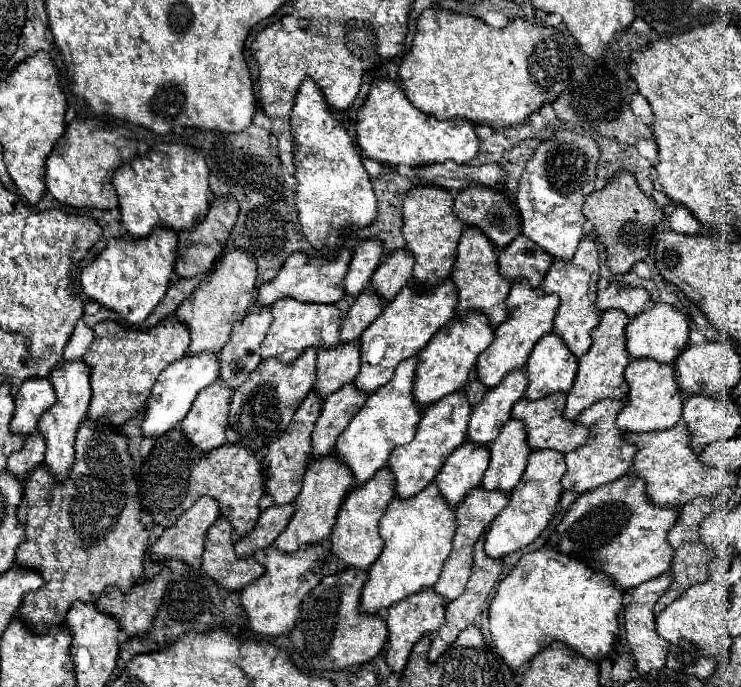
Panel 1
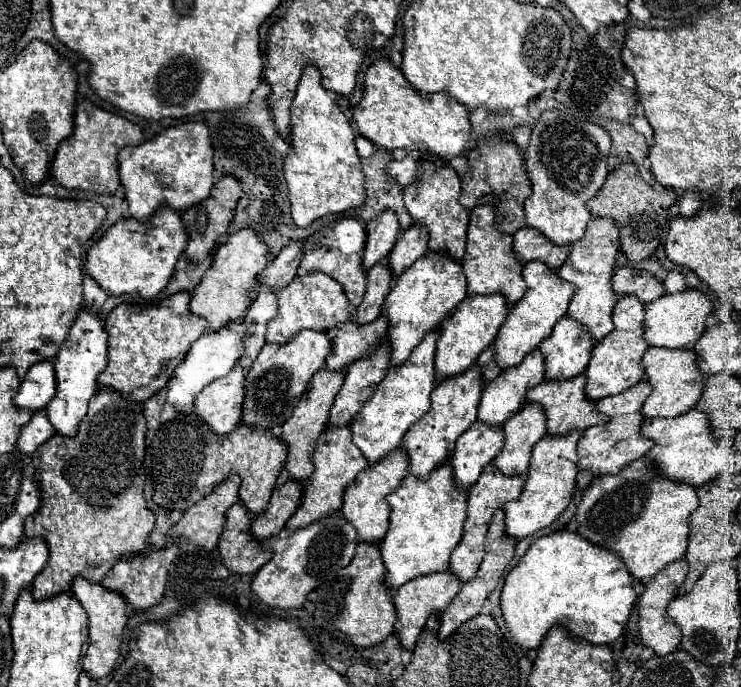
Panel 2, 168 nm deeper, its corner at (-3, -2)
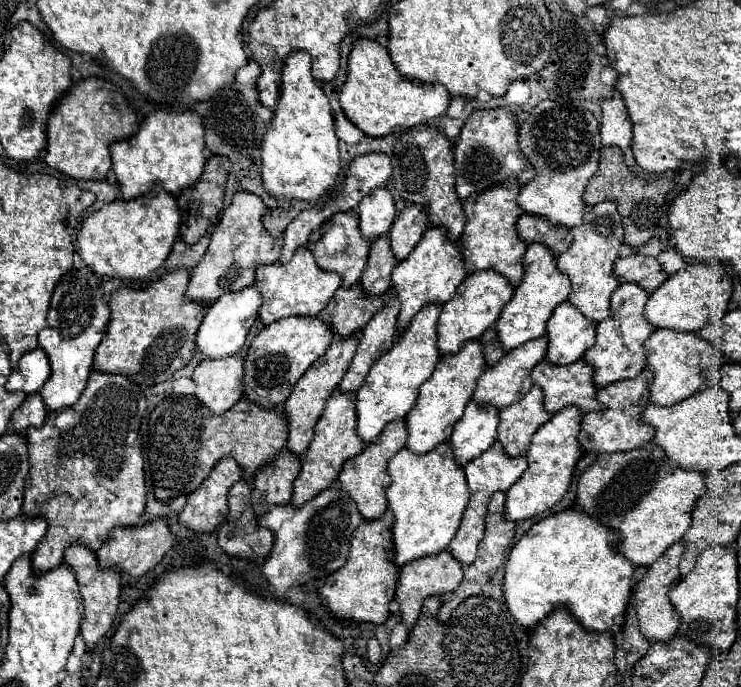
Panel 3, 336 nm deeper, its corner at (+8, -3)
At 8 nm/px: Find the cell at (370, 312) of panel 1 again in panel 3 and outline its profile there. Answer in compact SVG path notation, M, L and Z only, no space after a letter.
M380 237L372 243L368 265L362 273L360 287L364 295L376 297L390 289L390 273L398 265L396 257L392 255L392 249L388 247L388 237Z

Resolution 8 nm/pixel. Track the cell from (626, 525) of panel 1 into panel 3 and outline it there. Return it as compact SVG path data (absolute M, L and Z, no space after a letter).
M648 443L640 449L626 451L626 453L598 455L598 459L578 479L576 505L580 507L582 513L586 513L588 517L596 519L604 527L608 527L610 531L620 535L620 539L616 541L616 547L622 555L626 555L626 559L630 563L634 563L636 567L648 567L656 559L660 559L660 555L664 555L664 551L668 547L678 543L682 539L682 535L688 531L688 527L692 523L690 521L692 507L704 491L706 491L706 485L704 485L702 473L680 471L678 467L672 467L668 463L664 451L658 445Z

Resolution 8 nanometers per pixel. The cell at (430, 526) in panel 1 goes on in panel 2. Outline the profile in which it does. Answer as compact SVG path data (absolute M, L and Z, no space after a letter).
M445 462L425 480L407 474L387 496L387 502L391 504L391 520L381 542L381 554L387 568L389 588L395 590L417 576L449 568L449 554L459 544L467 520L467 492L459 490L453 478L453 466L451 462Z

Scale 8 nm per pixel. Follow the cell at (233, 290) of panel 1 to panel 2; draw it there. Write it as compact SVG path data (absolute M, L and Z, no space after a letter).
M239 228L229 234L223 244L217 246L213 264L201 278L191 296L191 312L207 318L209 330L219 330L231 320L243 318L255 292L259 292L259 274L269 262L269 248L259 240L253 228Z

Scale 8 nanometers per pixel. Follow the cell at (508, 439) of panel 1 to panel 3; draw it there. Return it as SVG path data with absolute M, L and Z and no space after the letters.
M532 387L518 403L500 411L498 443L508 457L522 457L530 445L534 431L550 419L544 411L540 387Z

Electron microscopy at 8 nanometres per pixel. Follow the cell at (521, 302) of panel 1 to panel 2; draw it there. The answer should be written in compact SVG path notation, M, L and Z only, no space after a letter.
M537 260L527 262L523 266L523 280L527 282L527 292L509 310L509 316L495 338L495 350L497 350L495 360L501 368L509 368L509 366L519 364L525 354L539 348L539 344L553 332L555 322L567 314L569 300L575 294L575 286L571 282L559 280L555 270L551 270L547 264L537 262Z

